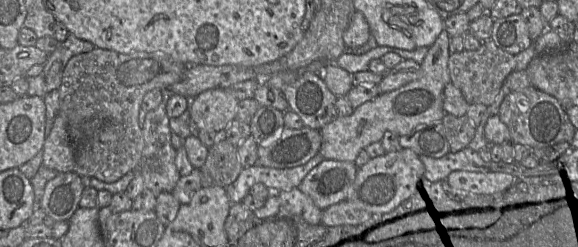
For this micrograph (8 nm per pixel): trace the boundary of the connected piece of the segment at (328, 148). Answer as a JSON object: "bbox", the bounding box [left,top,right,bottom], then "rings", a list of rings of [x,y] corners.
{"bbox":[319,29,451,162],"rings":[[[445,29],[442,30],[437,40],[429,50],[421,64],[422,75],[394,91],[380,94],[374,99],[367,101],[355,108],[353,113],[345,117],[336,117],[329,124],[325,125],[321,130],[322,144],[319,154],[325,159],[355,162],[358,154],[372,143],[382,140],[386,132],[392,132],[398,136],[404,136],[411,133],[415,128],[421,125],[434,124],[441,122],[445,115],[443,110],[443,91],[445,86],[451,82],[448,71],[449,42],[450,36]]]}

